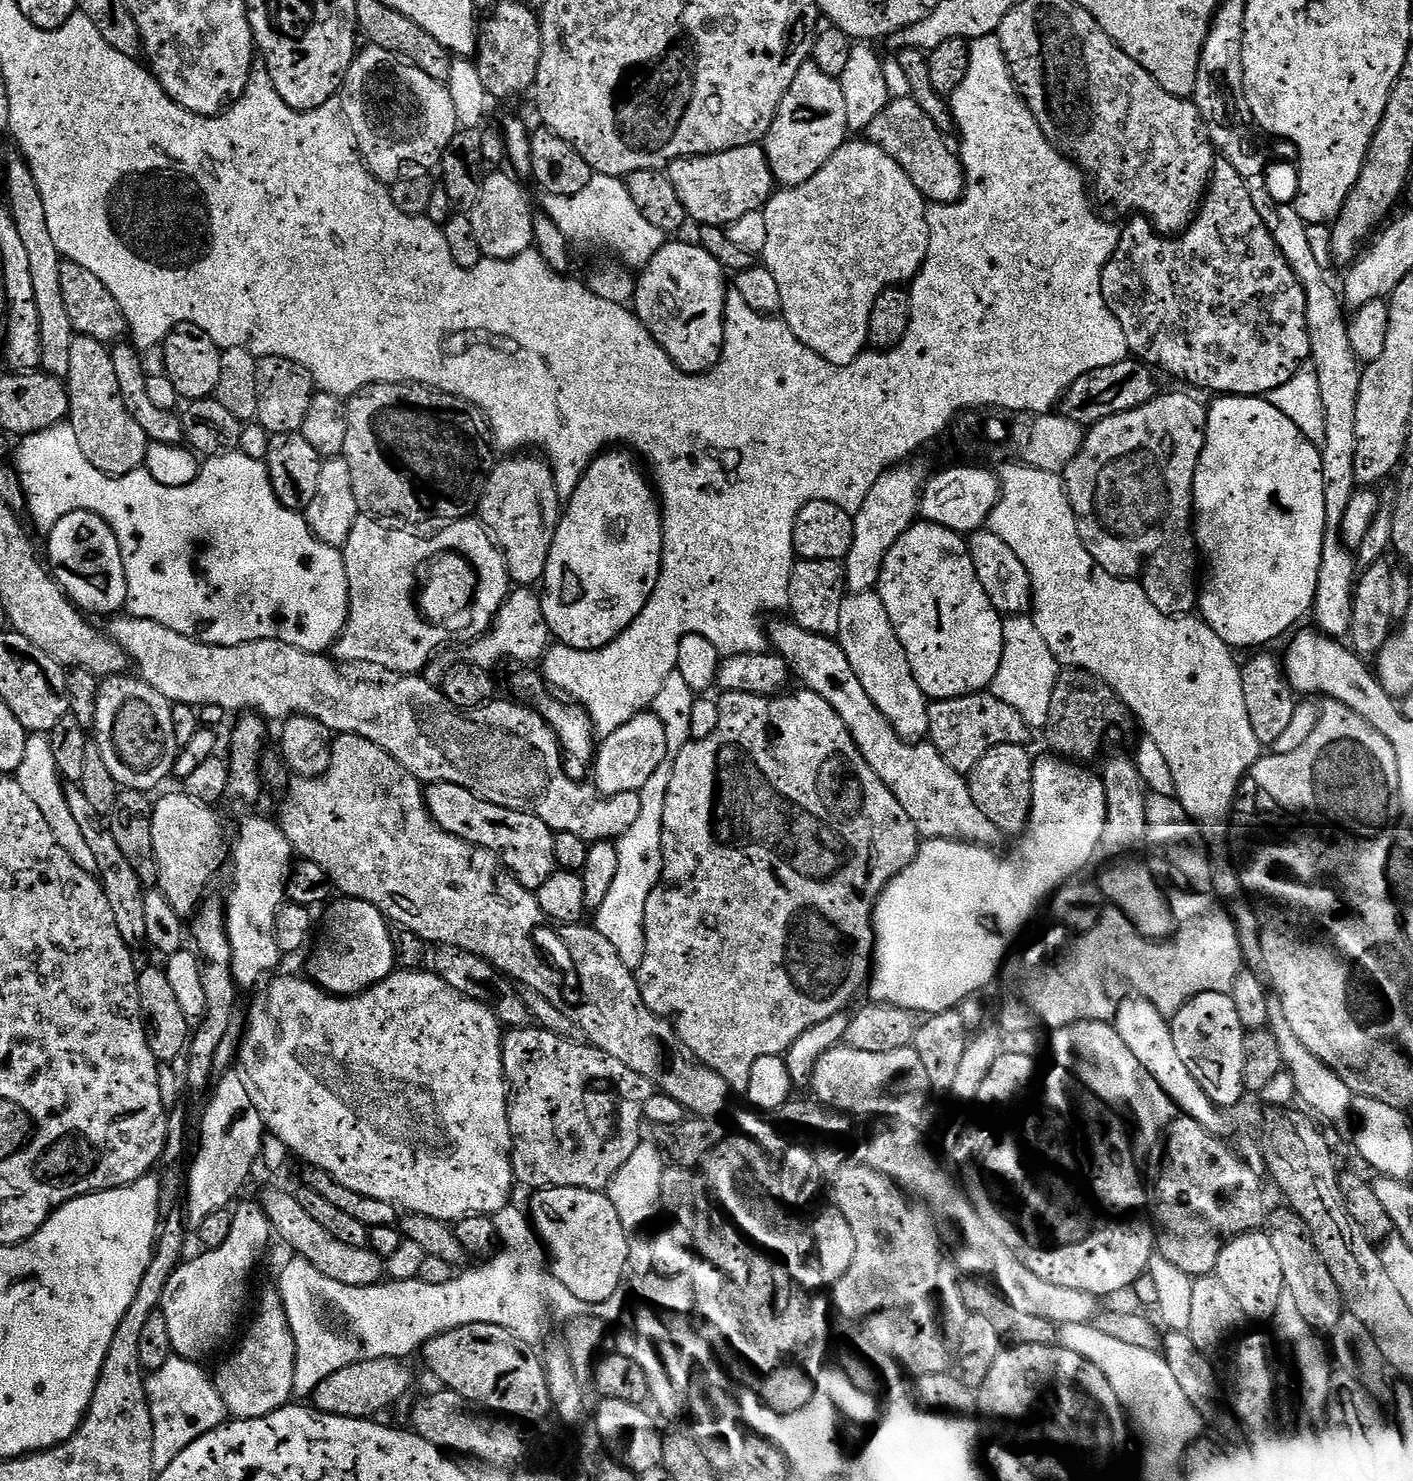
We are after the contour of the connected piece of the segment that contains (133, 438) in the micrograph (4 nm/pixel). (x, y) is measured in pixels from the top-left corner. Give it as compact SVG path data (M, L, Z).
M77 335L74 346L70 346L70 374L66 383L70 398L68 420L74 434L78 434L78 446L82 446L82 454L86 454L90 466L102 470L107 476L125 476L135 468L145 467L150 441L142 426L130 418L126 402L122 402L109 345L89 336Z

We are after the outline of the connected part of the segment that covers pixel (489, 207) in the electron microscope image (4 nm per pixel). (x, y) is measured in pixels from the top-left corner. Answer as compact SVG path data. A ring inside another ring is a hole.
M504 170L489 171L480 181L478 202L470 213L478 246L482 246L482 254L489 260L518 258L518 254L529 251L533 247L534 209L528 201L528 194L515 175L500 171Z

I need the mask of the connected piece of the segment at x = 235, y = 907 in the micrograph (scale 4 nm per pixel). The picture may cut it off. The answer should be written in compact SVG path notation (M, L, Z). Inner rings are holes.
M248 816L241 822L240 833L232 844L232 889L226 899L232 973L237 989L252 988L277 971L282 953L276 941L276 915L286 903L286 885L293 863L290 842L275 819Z

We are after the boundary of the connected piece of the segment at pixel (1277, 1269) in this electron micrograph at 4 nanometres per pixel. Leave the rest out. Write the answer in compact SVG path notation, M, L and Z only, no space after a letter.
M1257 1230L1247 1232L1229 1240L1218 1254L1216 1271L1214 1273L1218 1282L1230 1290L1234 1302L1242 1306L1249 1321L1271 1321L1278 1310L1278 1302L1285 1296L1284 1279L1282 1278L1282 1265L1274 1245L1270 1243L1267 1231Z

